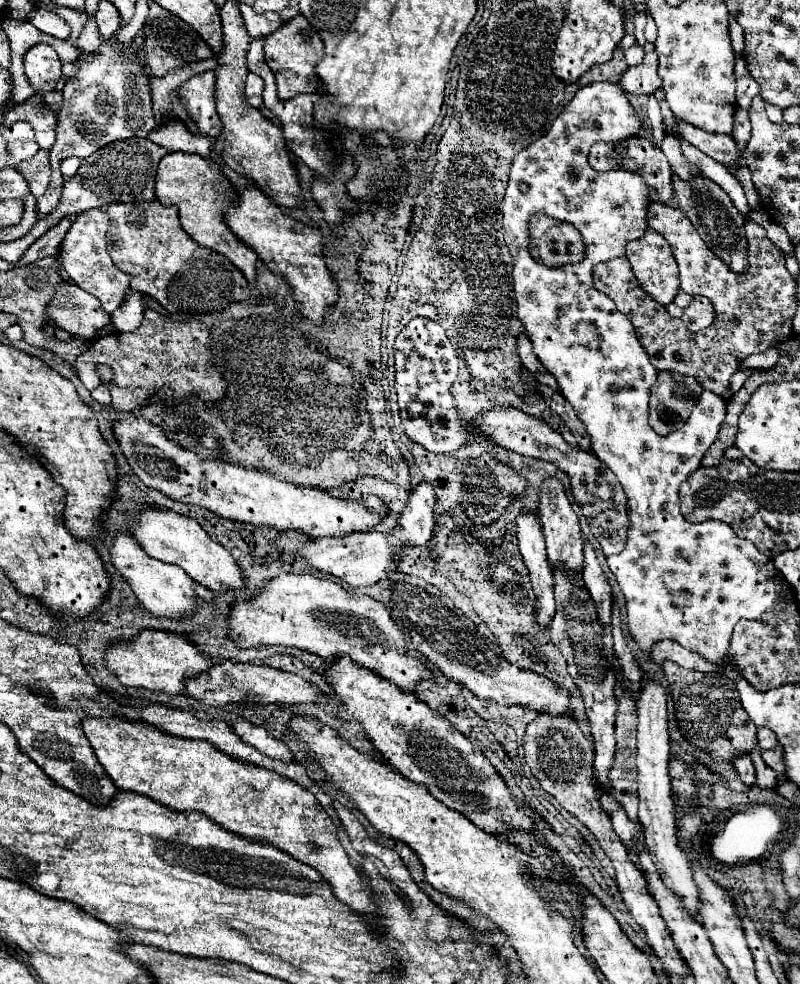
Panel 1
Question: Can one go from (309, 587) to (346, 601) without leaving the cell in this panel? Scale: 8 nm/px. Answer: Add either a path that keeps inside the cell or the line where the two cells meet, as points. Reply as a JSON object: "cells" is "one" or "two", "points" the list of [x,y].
{"cells":"one","points":[[339,602]]}

